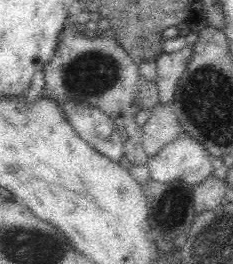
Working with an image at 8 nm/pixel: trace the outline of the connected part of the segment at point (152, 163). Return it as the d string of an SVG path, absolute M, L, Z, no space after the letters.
M182 130L145 165L150 178L161 184L183 181L195 186L212 176L214 171L210 152Z

